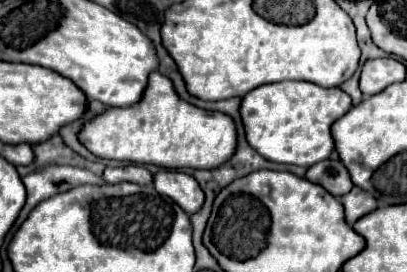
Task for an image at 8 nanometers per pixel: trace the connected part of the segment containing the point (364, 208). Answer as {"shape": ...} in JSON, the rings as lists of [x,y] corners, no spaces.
{"shape":[[[353,188],[351,192],[347,192],[345,196],[339,198],[343,208],[345,208],[345,220],[349,224],[355,224],[361,216],[369,214],[371,210],[377,208],[377,200],[371,194],[365,194],[359,188]]]}

